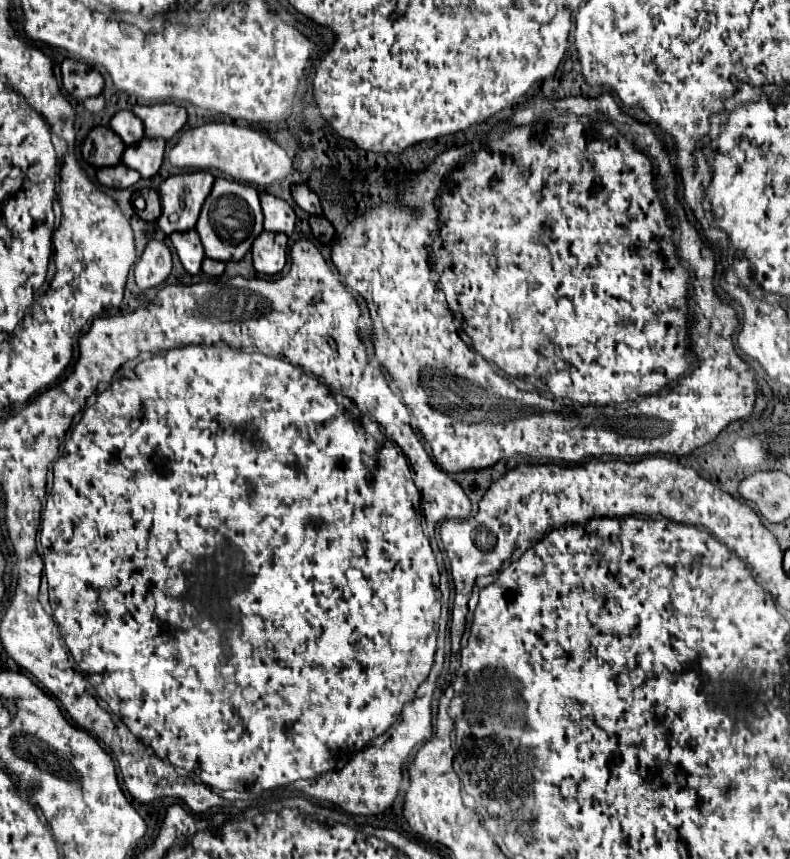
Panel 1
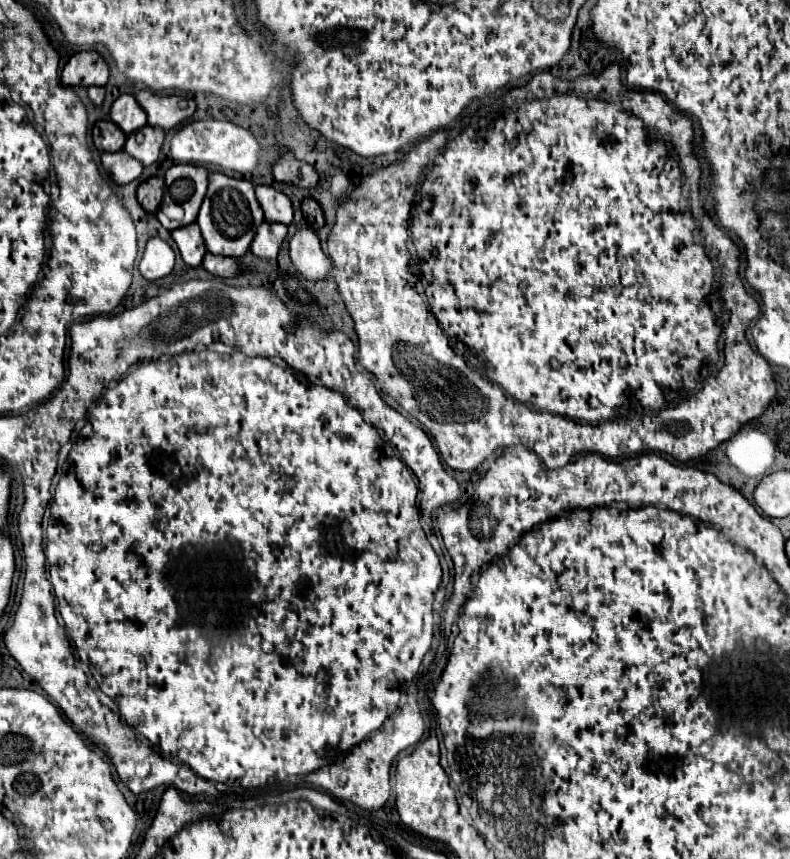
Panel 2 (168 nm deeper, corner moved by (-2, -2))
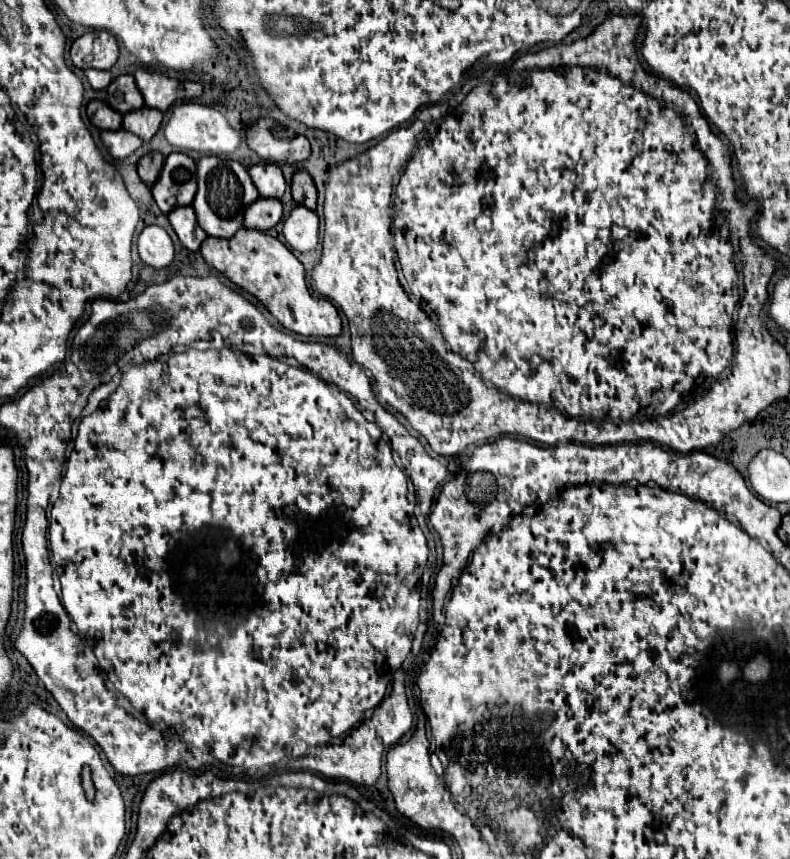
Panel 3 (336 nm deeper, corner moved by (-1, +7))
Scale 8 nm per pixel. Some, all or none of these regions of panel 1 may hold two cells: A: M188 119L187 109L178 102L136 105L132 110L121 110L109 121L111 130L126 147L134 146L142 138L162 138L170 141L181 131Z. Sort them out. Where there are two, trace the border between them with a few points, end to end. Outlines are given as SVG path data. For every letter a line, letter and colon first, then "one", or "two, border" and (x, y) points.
A: two, border (130, 111), (141, 121), (145, 136)

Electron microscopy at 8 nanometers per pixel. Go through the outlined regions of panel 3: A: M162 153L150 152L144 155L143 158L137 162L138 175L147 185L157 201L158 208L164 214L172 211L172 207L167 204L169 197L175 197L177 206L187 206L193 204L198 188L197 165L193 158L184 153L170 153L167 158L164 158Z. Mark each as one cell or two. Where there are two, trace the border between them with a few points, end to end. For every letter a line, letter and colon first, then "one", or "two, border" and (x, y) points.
A: two, border (164, 158), (158, 178), (150, 188)

